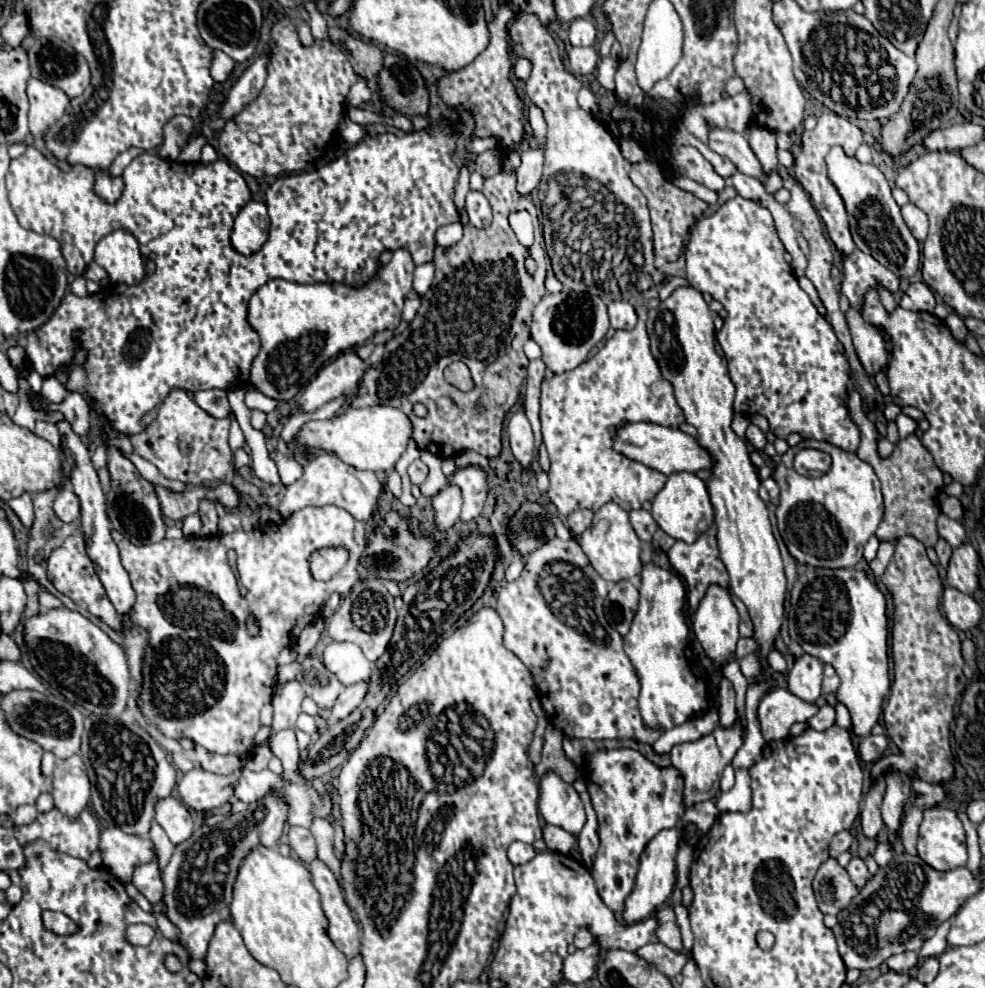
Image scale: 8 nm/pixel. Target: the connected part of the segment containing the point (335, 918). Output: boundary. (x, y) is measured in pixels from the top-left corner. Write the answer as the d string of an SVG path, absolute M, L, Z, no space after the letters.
M315 858L309 864L313 884L321 894L321 904L323 912L329 920L327 934L331 942L347 956L353 958L353 954L359 952L359 928L351 916L349 906L345 904L345 898L341 894L341 886L337 884L333 872L325 862Z

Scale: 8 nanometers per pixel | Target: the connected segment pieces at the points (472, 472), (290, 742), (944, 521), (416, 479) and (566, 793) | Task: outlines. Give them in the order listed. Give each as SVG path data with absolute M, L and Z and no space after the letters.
M467 466L467 468L459 468L449 484L457 486L461 490L461 498L463 498L463 506L461 506L461 520L463 522L471 522L473 518L477 518L481 514L485 496L487 496L487 482L485 482L485 472L481 468L475 466Z
M285 730L281 734L275 734L273 738L273 754L277 758L281 758L283 762L283 776L295 784L303 784L305 780L301 778L301 774L297 772L297 740L295 740L295 732L293 730Z
M939 514L939 518L937 518L937 530L939 530L939 534L953 546L953 548L957 548L963 540L965 540L965 528L963 528L963 524L961 522L957 522L957 520L953 520L953 518L949 518L947 514Z
M415 460L415 462L411 462L411 466L409 466L409 478L411 478L411 482L413 484L421 484L425 478L427 478L427 464L423 464L421 460Z
M547 772L539 782L539 812L547 824L579 834L585 826L585 810L579 794L555 772Z

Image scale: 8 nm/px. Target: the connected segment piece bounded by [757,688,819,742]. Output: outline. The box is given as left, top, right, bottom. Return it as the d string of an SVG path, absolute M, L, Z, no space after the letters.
M785 688L773 690L759 704L757 718L761 724L761 732L765 734L765 742L781 740L789 736L789 728L793 722L809 720L819 708L815 704L801 702L801 698L793 696Z

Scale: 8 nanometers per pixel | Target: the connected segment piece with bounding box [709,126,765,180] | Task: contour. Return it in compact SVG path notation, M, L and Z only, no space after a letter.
M711 126L709 128L709 148L721 154L723 158L731 160L743 174L765 180L765 174L761 170L761 164L757 162L757 156L753 154L747 136L729 130L729 128L719 128Z

